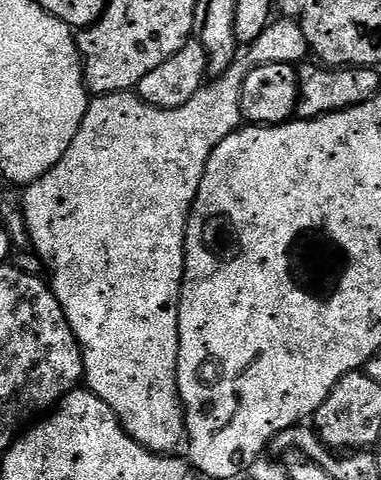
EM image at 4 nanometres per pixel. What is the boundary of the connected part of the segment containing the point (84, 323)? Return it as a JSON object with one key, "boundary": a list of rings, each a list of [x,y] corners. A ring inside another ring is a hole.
{"boundary":[[[279,16],[268,22],[265,32],[257,36],[257,40],[240,45],[235,52],[235,58],[231,62],[227,73],[215,76],[204,84],[199,91],[185,104],[177,108],[157,108],[150,106],[145,100],[141,100],[138,93],[124,92],[122,94],[101,94],[92,97],[87,111],[82,111],[77,136],[69,144],[67,151],[57,160],[57,164],[49,172],[45,172],[36,182],[26,187],[21,194],[23,207],[23,219],[27,225],[27,237],[30,245],[35,245],[41,261],[47,265],[46,277],[49,285],[65,316],[69,320],[69,328],[73,328],[75,339],[79,341],[79,347],[83,353],[83,373],[85,375],[86,389],[96,394],[117,416],[117,420],[125,428],[125,432],[137,444],[141,444],[146,450],[152,450],[155,454],[167,454],[175,445],[182,443],[185,438],[185,423],[183,421],[183,401],[179,398],[179,385],[177,384],[177,360],[179,359],[179,284],[183,281],[183,245],[187,235],[187,217],[191,215],[191,205],[195,203],[195,197],[199,191],[199,185],[203,179],[203,173],[207,167],[209,156],[225,136],[240,129],[244,125],[243,114],[239,111],[241,100],[241,88],[245,82],[245,76],[258,66],[265,64],[289,64],[295,66],[308,61],[311,49],[305,40],[305,32],[299,27],[294,17]]]}

